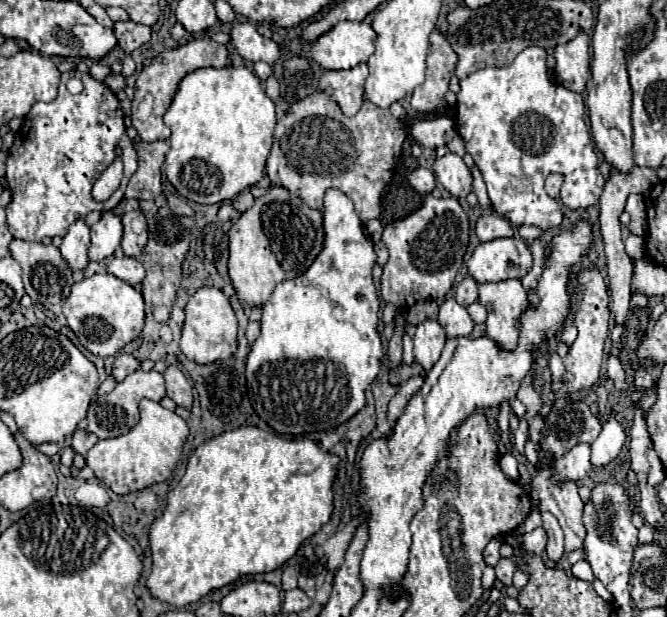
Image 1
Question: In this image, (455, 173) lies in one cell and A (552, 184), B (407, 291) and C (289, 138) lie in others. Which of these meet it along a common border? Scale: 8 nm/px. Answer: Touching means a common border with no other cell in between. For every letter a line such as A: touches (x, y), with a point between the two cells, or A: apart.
A: apart
B: touches (451, 195)
C: apart

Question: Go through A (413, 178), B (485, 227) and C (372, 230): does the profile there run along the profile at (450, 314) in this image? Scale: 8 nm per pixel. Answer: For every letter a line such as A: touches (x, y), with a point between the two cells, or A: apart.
A: apart
B: apart
C: apart

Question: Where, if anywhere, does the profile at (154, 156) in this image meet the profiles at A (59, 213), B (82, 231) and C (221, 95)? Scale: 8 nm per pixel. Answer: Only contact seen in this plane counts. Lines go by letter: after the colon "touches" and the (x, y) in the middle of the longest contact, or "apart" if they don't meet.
A: touches (135, 170)
B: apart
C: touches (166, 155)

